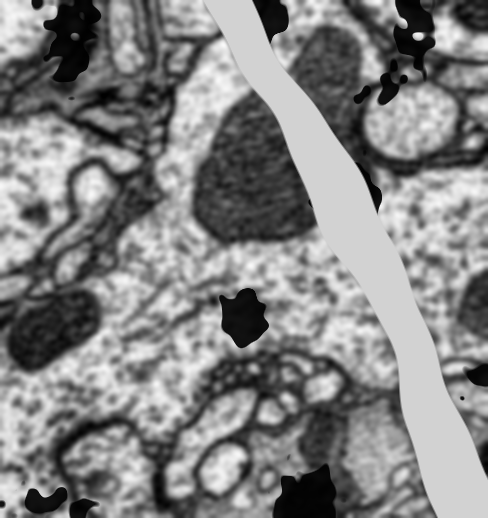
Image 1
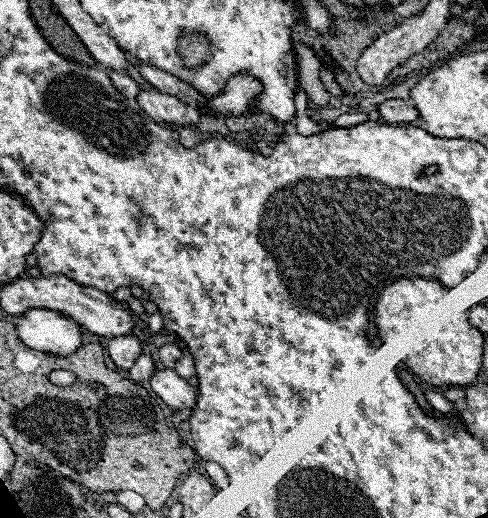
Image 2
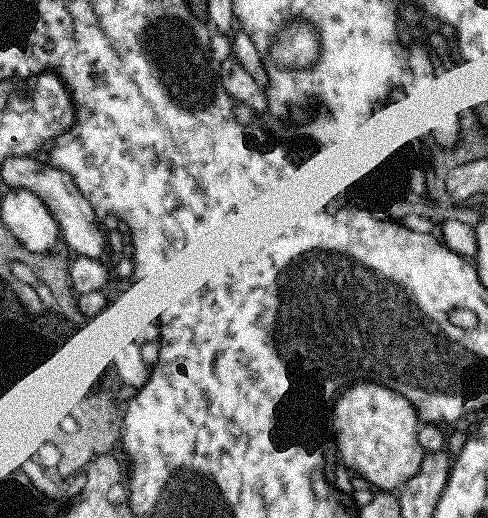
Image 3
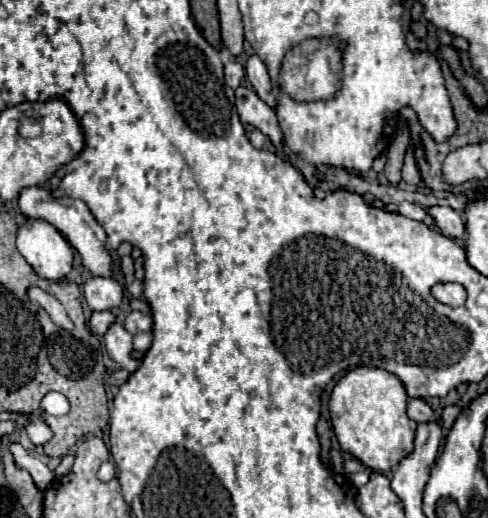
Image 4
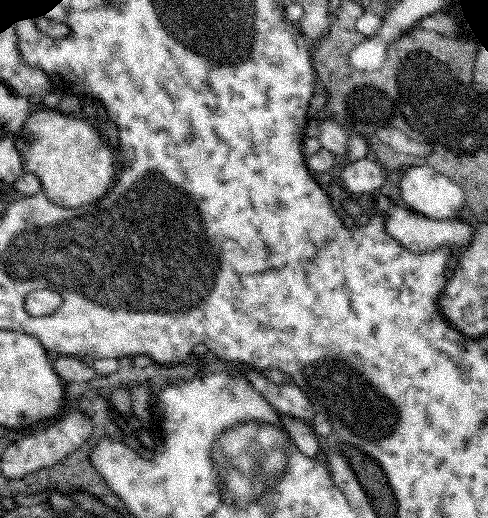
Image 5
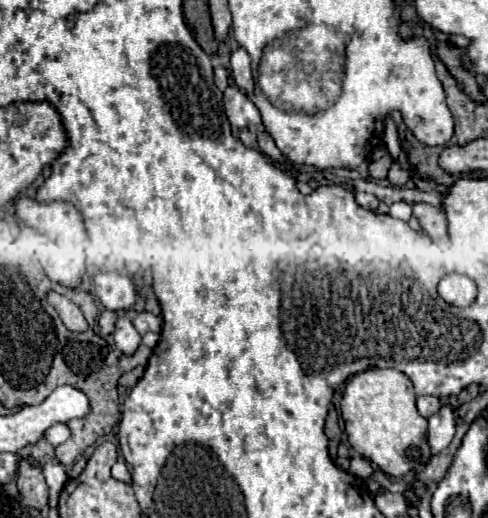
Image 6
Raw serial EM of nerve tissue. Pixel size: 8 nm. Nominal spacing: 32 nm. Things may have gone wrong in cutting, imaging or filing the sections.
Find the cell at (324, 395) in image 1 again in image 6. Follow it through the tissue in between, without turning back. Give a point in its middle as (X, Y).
(128, 339)

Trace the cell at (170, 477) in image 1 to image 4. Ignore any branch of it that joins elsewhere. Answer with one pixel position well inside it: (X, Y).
(72, 218)

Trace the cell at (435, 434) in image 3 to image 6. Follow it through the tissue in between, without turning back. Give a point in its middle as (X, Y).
(427, 405)

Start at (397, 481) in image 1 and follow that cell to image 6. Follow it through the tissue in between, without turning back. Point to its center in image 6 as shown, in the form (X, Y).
(57, 435)

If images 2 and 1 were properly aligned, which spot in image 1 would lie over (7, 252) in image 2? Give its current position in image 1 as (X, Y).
(133, 469)

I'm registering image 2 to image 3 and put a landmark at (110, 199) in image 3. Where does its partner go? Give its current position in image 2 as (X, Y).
(114, 277)

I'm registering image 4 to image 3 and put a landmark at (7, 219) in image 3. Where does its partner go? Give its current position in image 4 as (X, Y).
(22, 246)

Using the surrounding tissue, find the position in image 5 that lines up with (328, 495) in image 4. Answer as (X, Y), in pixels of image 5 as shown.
(80, 70)

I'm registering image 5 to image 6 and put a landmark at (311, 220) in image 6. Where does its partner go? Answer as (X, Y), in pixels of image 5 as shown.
(186, 326)

